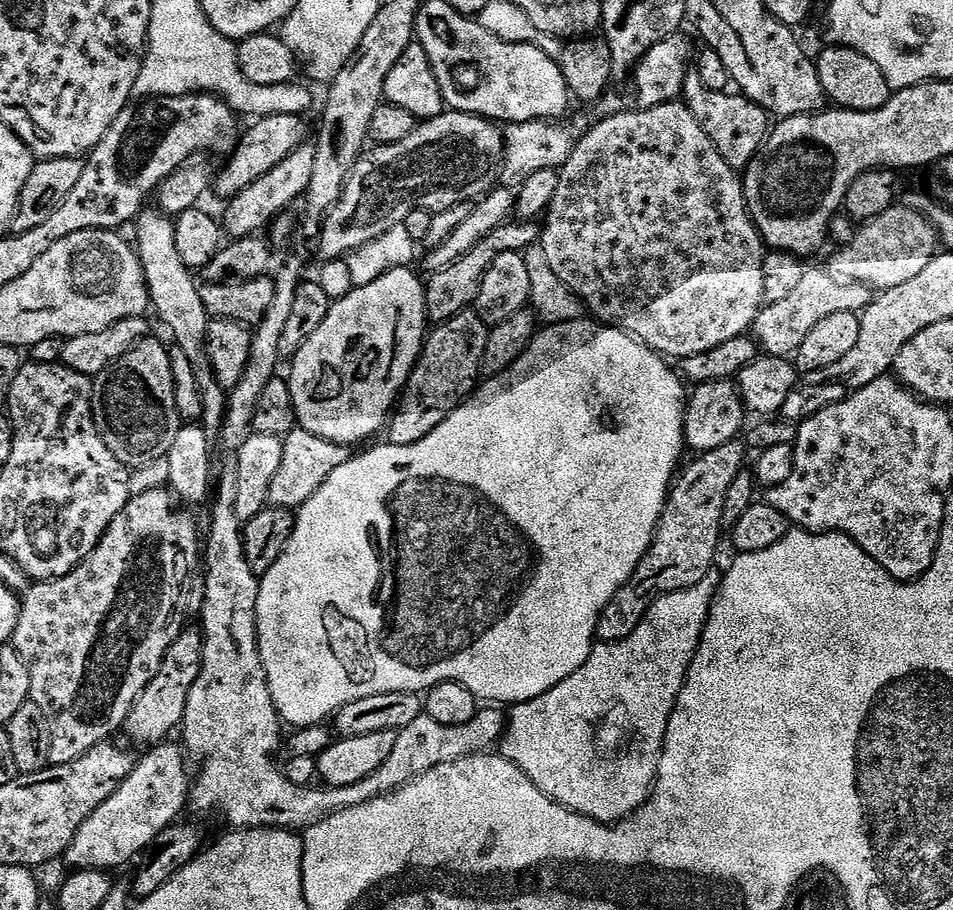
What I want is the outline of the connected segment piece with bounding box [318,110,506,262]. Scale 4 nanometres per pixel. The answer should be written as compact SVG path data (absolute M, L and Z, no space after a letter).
M446 110L441 116L417 123L410 138L393 144L381 144L365 151L344 185L339 204L329 213L324 231L318 237L320 252L325 261L339 261L359 251L390 231L399 229L412 216L412 211L435 214L456 207L460 203L479 201L489 195L502 180L506 132L499 123L485 116L472 116L469 112Z

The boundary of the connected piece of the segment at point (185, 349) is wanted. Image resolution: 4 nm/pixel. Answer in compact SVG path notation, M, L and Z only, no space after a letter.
M148 206L136 217L136 240L134 251L140 257L140 265L144 271L144 280L148 284L148 299L151 311L172 331L175 347L190 358L190 366L194 366L194 378L198 378L198 386L202 394L204 415L202 424L205 429L219 429L224 423L228 406L226 389L220 385L216 370L212 366L212 357L208 350L208 326L210 317L202 302L201 285L196 284L193 269L182 262L178 254L178 241L174 238L176 226L173 217L165 216L159 207Z

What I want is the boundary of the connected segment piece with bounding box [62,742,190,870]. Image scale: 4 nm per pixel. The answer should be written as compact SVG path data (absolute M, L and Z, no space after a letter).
M172 743L157 744L151 750L145 751L148 753L144 757L139 757L132 773L120 783L118 790L114 790L114 794L110 794L110 798L106 798L106 802L102 802L102 806L98 806L98 810L94 810L94 814L90 814L90 818L82 822L70 846L64 851L63 863L73 864L72 868L76 870L120 868L123 864L130 863L136 855L135 860L145 850L151 849L158 836L181 819L180 811L184 804L186 808L190 800L190 772L188 776L188 768L184 765L186 756L181 745Z

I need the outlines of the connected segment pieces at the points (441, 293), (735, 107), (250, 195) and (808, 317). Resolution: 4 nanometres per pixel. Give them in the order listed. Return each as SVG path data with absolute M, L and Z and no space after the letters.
M505 222L499 228L493 230L490 235L482 240L470 254L466 254L454 266L450 266L441 272L431 273L424 290L424 307L429 321L443 322L453 320L463 312L469 311L476 303L476 296L480 292L480 283L490 270L490 266L502 254L507 252L523 253L525 250L533 247L541 239L542 228L536 222Z
M689 71L684 83L683 103L688 105L688 109L698 118L698 126L706 130L710 142L726 158L726 162L731 168L744 170L752 160L761 155L762 149L770 133L769 113L757 106L753 100L748 99L743 94L732 96L731 91L715 92L706 86L702 86L702 78L695 71Z
M306 142L290 158L286 158L270 174L258 178L254 186L246 186L237 196L227 201L228 208L222 215L222 228L229 237L254 236L263 233L281 214L289 211L292 203L299 201L307 193L310 178L314 175L314 158L316 149L311 143Z
M809 267L802 274L802 282L782 302L765 303L758 318L753 322L750 332L754 337L759 351L765 356L782 356L792 358L799 353L802 342L806 342L806 334L818 326L818 322L826 322L830 314L843 312L863 313L872 305L873 289L865 284L853 284L840 280L823 267Z

